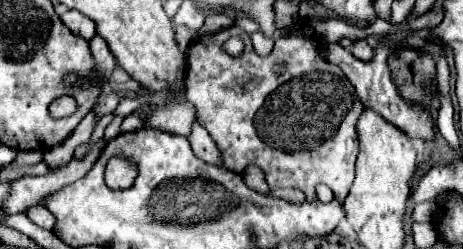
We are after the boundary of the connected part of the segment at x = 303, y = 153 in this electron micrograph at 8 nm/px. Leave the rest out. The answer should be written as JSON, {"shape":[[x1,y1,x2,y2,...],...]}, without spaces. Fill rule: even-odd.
{"shape":[[238,26,226,28,216,34,198,38,188,48,188,72,186,72,186,98,196,108,198,122,210,132,218,144,224,166,236,174,254,164,266,174,270,188,300,188,306,192,308,200,314,200,316,184,326,184,332,188,334,196,344,202,352,182,354,182,354,162,358,154,358,136,356,120,362,114,364,106,360,104,352,84,344,72,330,64,320,54,320,44,316,38,302,32,286,32,274,42,274,50,268,56,258,56,250,34],[238,36,244,40,244,52,240,58,232,58,222,52,222,44],[282,66,282,72,276,74,274,68]]}

